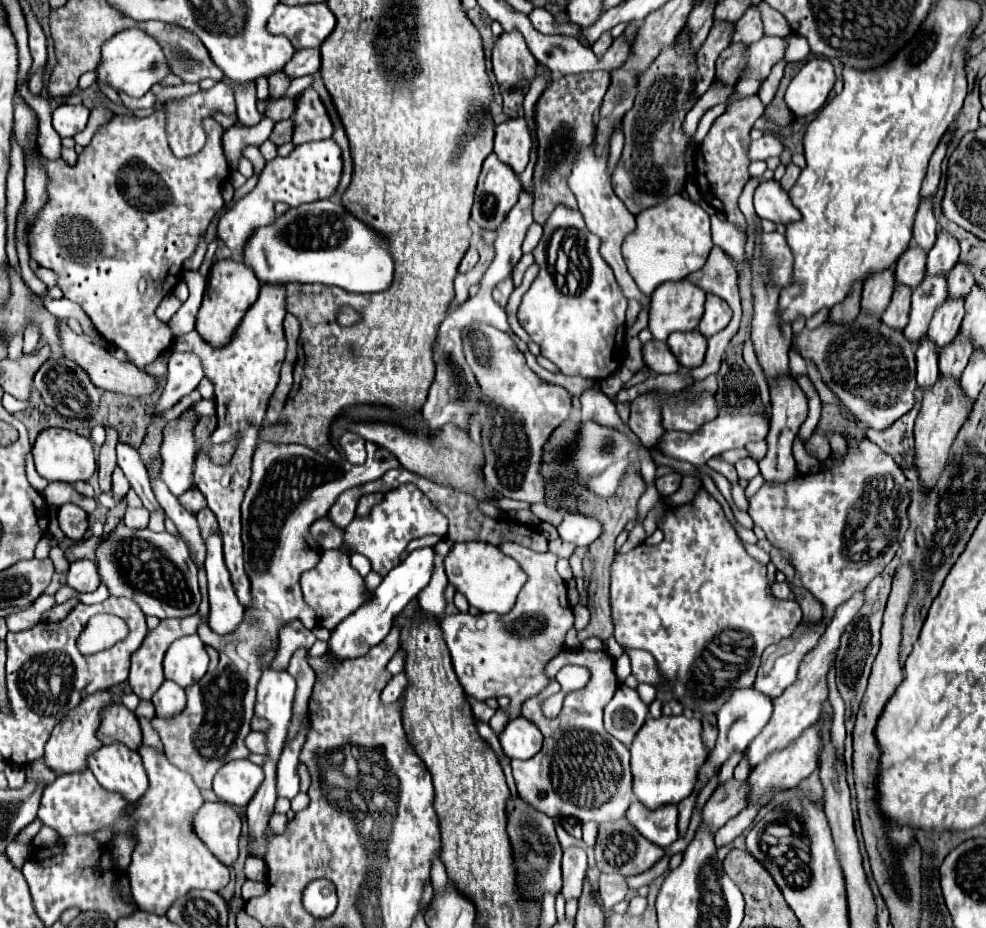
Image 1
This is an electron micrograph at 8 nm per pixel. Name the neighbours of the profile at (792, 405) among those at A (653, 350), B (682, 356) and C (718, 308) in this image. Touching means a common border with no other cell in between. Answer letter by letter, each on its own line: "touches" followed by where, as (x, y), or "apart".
A: apart
B: apart
C: apart

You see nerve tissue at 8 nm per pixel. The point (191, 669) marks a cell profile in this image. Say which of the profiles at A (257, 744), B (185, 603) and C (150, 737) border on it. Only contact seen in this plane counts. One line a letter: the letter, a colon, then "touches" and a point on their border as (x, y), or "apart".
A: apart
B: apart
C: apart

